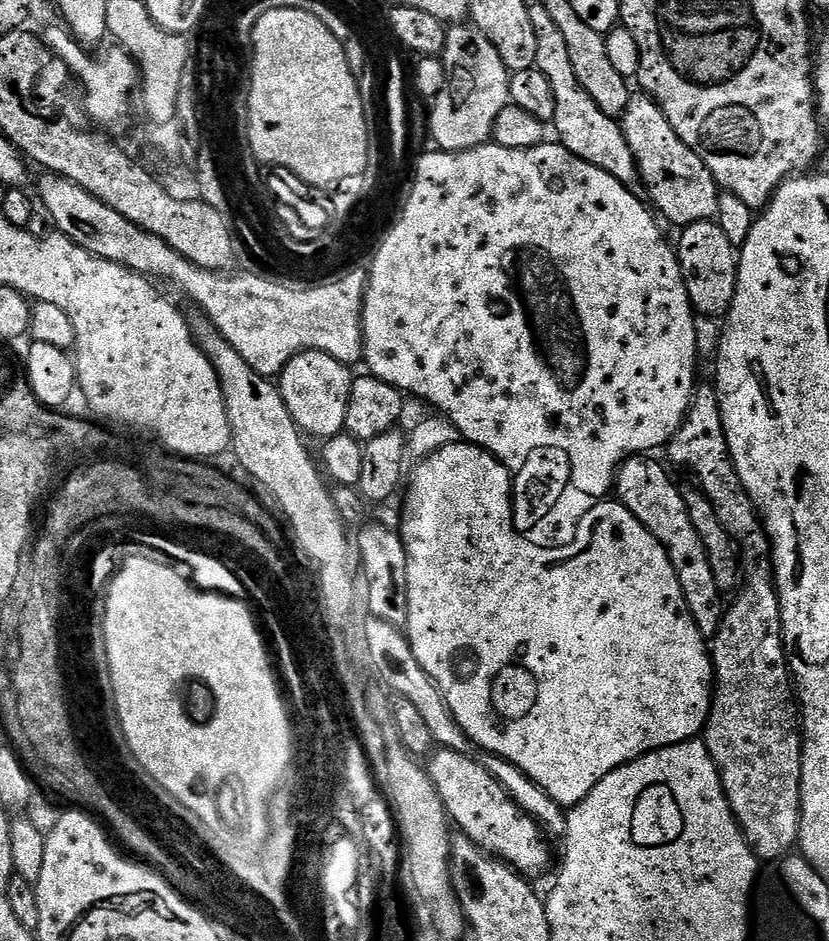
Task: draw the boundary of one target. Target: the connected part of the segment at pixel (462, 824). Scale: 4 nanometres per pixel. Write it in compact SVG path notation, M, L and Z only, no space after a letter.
M441 748L433 751L432 755L427 757L426 769L429 777L433 780L434 786L437 788L438 794L441 796L449 821L456 828L457 826L460 827L459 831L463 835L467 836L469 840L473 840L480 848L483 848L488 855L503 860L505 864L512 865L517 872L525 877L533 878L532 876L547 870L548 863L552 860L552 852L548 849L549 837L535 818L527 816L513 802L506 789L480 765L479 759L466 754L458 754L454 750Z

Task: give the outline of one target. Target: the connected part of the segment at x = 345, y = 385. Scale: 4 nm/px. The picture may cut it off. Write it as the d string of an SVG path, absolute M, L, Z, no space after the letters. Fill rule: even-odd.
M299 352L280 373L278 387L296 427L309 437L320 436L319 439L325 441L344 432L346 406L350 402L353 379L353 369L330 358L330 354Z

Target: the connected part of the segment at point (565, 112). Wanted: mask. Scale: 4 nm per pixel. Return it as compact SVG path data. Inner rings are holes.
M532 2L528 9L530 23L534 25L534 38L538 42L535 67L546 74L546 82L550 82L550 90L554 90L554 118L550 124L551 127L556 127L555 139L566 150L570 150L570 154L606 170L606 174L618 178L618 182L622 182L627 188L635 189L640 184L640 172L636 169L636 159L619 123L598 110L598 102L594 102L594 98L586 94L582 82L578 82L578 74L574 74L574 66L570 62L570 50L566 50L562 32L555 25L554 18L550 18L546 6Z

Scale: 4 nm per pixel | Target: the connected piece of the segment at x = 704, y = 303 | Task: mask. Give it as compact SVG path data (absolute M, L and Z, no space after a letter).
M698 220L693 224L683 225L681 232L684 233L681 234L680 241L675 241L674 251L693 313L713 318L723 317L736 288L738 256L734 245L726 238L720 225L712 220Z

